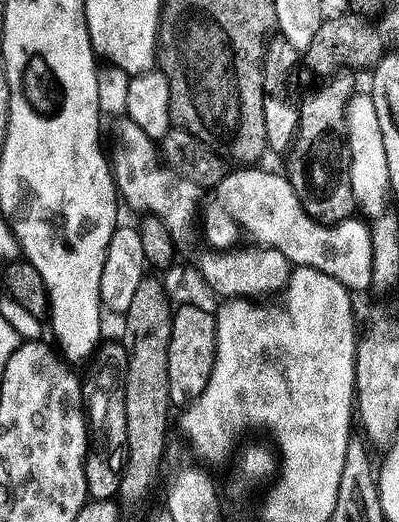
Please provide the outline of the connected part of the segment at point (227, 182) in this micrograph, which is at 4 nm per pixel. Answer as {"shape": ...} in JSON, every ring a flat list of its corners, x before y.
{"shape":[[243,167,235,169,230,173,227,173,227,176,222,183,214,190,214,196,216,196,216,208,210,208,206,212,206,218,204,220,206,228,206,238,211,246,211,249,214,249,218,252,223,252,226,250,233,249,239,242,237,242,240,236,240,230,237,227,238,225,242,226,250,235,251,238,257,245,262,245,271,250,276,250,282,252,288,260,292,262,295,267,314,267,316,270,330,276,332,279,338,280,344,287,346,287,351,293,358,294,358,292,364,292,366,290,371,291,373,289,373,236,371,227,361,219,351,218,344,222,335,223,333,226,320,223,316,219,312,218,307,212,305,212,304,205,301,204,300,198,297,196,297,193,294,192,291,179,286,177,283,173,276,174,274,172,268,172,266,170,260,170,261,168,257,167]]}

